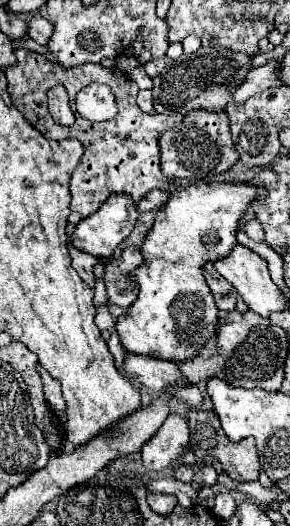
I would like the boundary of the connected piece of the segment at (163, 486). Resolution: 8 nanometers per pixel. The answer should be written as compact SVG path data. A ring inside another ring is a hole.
M169 479L150 480L147 490L152 493L168 493L177 497L178 504L189 509L197 502L198 490L186 483Z

